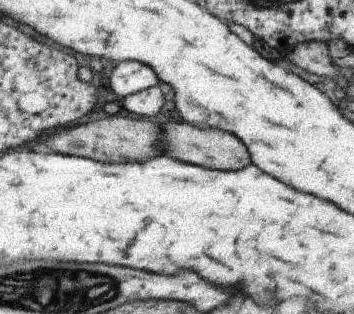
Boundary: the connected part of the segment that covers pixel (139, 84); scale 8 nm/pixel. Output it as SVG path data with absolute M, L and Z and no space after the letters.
M137 61L117 64L113 68L109 81L110 88L119 100L162 83L159 75L149 65Z

